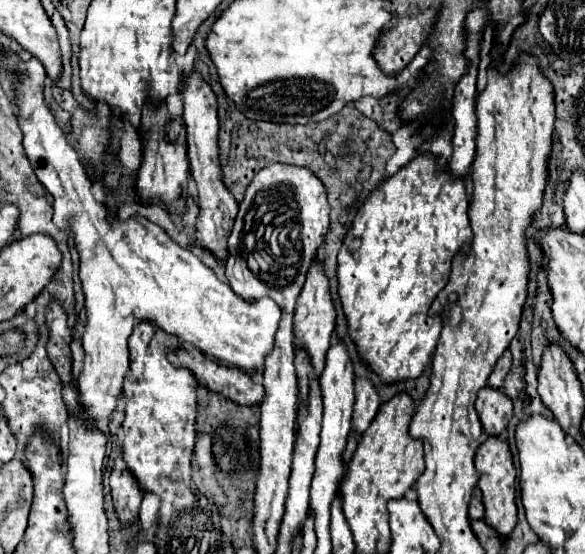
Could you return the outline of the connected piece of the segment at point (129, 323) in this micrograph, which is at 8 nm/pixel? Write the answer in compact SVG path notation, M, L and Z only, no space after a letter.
M36 58L20 64L20 82L16 84L18 120L34 174L52 196L54 224L74 234L80 254L80 280L88 312L88 324L82 336L86 352L84 370L78 378L84 420L96 426L114 412L116 396L124 386L130 366L128 338L140 320L154 320L164 332L194 344L222 364L236 366L244 372L262 370L274 346L282 316L280 306L270 298L244 302L198 256L180 248L158 224L144 216L136 214L126 222L120 218L108 222L106 206L92 196L92 180L80 164L76 150L66 142L64 132L44 104L44 80L46 70Z

